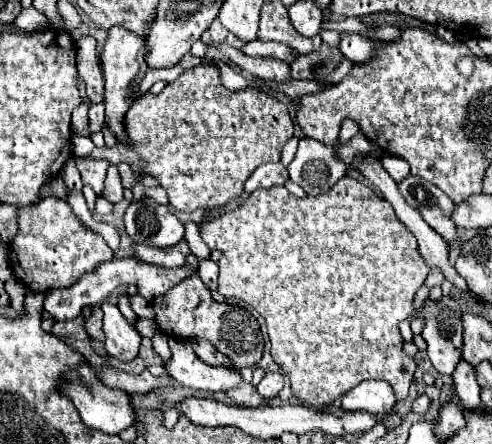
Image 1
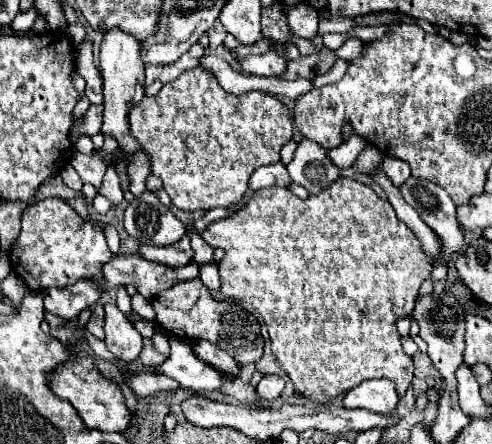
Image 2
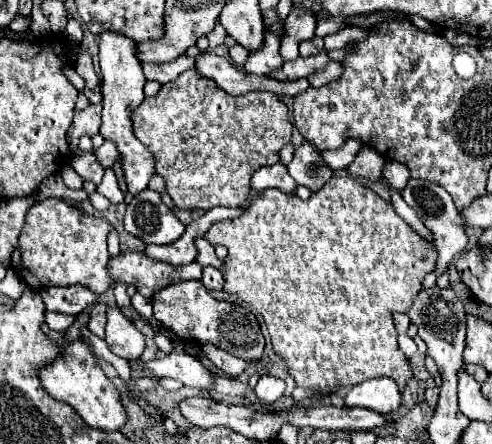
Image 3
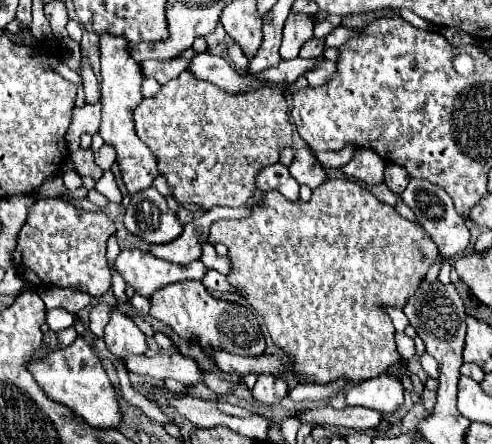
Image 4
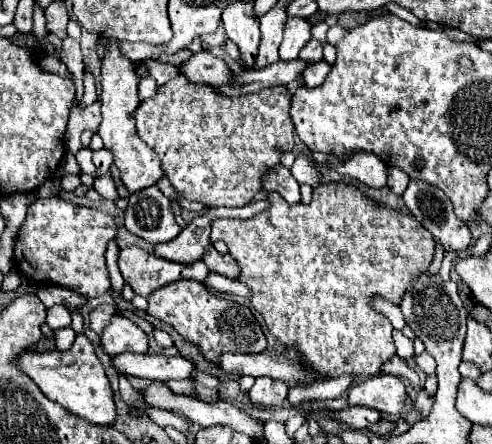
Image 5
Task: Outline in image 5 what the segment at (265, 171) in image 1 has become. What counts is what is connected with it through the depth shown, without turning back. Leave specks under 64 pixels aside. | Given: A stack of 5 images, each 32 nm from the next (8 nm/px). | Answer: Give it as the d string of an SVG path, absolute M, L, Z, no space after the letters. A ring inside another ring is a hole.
M278 165L272 172L268 172L266 180L264 180L264 190L266 192L278 192L288 204L296 204L300 202L300 190L298 190L298 182L290 174L290 170Z

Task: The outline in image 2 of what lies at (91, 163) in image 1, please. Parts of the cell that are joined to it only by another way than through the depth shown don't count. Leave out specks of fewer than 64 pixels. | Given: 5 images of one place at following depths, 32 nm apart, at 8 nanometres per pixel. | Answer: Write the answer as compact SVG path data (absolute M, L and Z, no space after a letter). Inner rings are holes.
M74 152L70 164L80 174L82 182L90 182L90 184L94 184L94 188L100 188L102 178L104 178L104 172L106 172L106 164L96 154Z

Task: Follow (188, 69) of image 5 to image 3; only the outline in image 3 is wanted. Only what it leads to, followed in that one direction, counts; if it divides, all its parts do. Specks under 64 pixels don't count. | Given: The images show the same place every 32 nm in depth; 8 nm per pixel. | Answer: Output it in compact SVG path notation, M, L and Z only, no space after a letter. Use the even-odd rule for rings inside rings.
M204 52L196 58L194 68L198 72L204 72L204 76L208 80L216 80L216 84L230 92L230 94L244 94L248 90L272 90L278 92L280 96L296 96L298 92L304 92L310 84L306 78L300 78L296 82L288 82L288 84L280 84L278 80L268 80L264 76L252 76L248 72L242 72L238 68L234 68L226 58Z

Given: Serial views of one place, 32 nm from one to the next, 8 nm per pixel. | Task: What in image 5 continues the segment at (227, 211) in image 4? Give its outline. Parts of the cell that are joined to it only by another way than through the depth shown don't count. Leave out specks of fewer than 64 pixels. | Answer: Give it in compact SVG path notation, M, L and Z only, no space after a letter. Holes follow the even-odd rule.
M212 208L206 214L194 218L182 232L170 242L156 244L156 256L180 262L180 264L190 264L202 260L204 252L210 242L210 222L214 218L232 218L232 210L246 210L246 208Z

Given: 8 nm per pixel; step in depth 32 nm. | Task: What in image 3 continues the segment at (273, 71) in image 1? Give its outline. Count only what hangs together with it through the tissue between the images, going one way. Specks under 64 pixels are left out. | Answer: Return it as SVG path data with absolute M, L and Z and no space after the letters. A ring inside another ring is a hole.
M266 28L262 48L256 54L248 56L248 62L246 62L244 70L248 74L258 74L260 76L260 74L272 72L272 68L280 68L280 62L284 62L284 60L278 54L278 48L280 48L280 36L274 34L272 28Z

